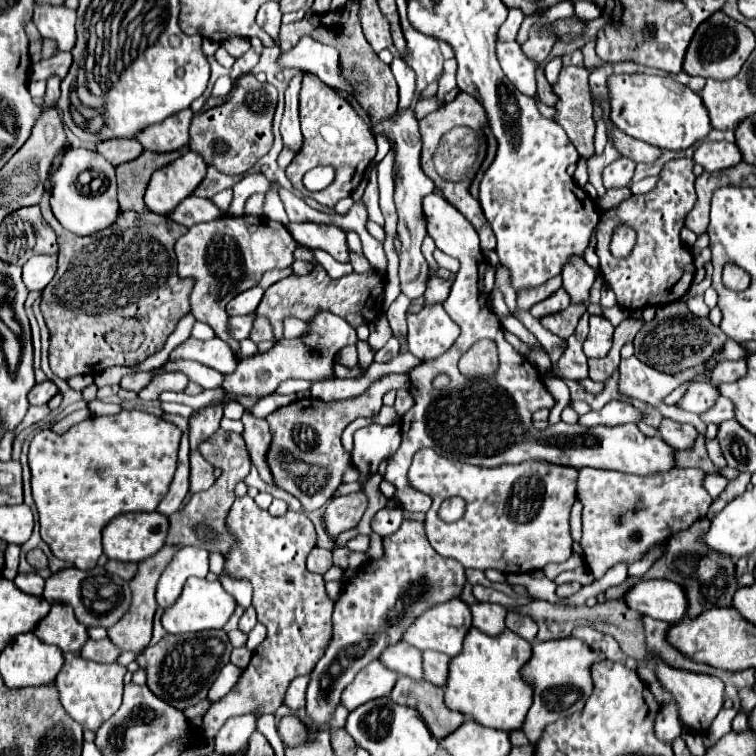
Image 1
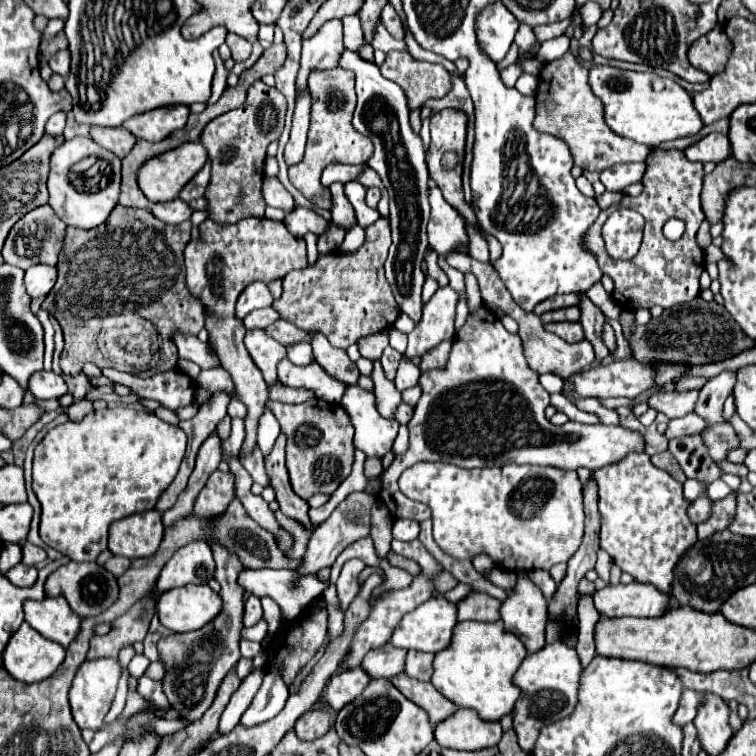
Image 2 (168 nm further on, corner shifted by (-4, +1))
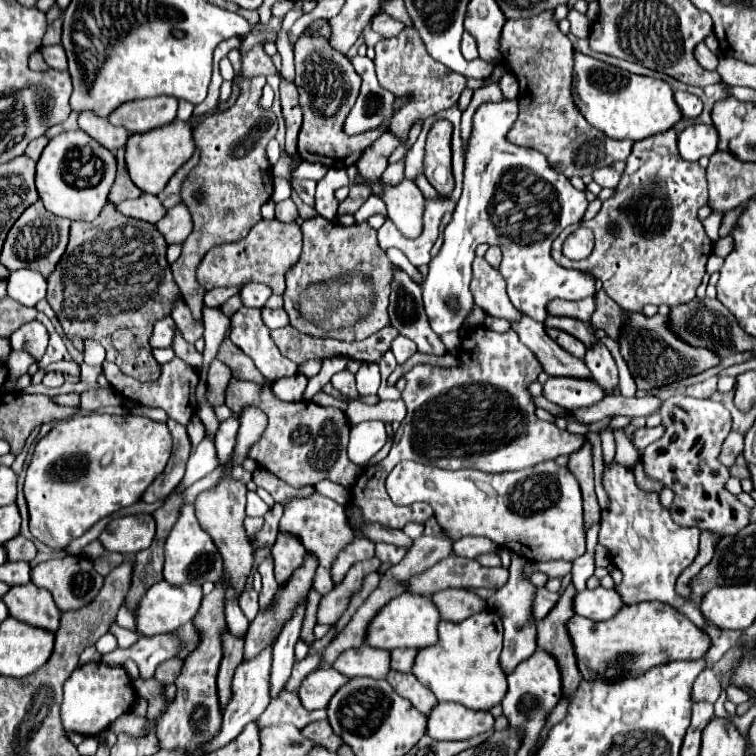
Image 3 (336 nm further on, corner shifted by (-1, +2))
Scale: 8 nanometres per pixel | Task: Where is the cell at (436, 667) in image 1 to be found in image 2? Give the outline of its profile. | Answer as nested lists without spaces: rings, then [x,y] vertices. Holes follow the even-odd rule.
[[[409,650],[405,672],[411,678],[417,678],[417,680],[431,680],[433,658],[435,658],[433,654],[423,654],[423,652],[417,652],[417,650]]]

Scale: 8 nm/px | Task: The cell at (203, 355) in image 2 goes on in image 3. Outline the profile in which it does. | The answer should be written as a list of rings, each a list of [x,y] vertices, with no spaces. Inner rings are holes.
[[[162,317],[160,321],[156,321],[156,325],[152,329],[152,337],[148,341],[154,347],[170,347],[172,337],[174,337],[174,319],[172,317]]]

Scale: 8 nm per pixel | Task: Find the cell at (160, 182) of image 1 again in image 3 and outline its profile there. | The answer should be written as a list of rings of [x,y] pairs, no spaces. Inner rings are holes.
[[[178,119],[172,125],[164,125],[160,129],[148,131],[148,133],[128,135],[126,167],[128,167],[130,177],[136,183],[136,187],[140,187],[144,193],[156,195],[166,187],[166,183],[174,175],[174,171],[192,157],[194,149],[196,149],[196,145],[192,139],[192,125]]]

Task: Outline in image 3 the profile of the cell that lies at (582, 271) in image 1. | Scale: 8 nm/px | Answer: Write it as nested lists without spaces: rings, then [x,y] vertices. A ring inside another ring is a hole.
[[[596,341],[596,345],[588,349],[584,361],[592,371],[594,381],[598,385],[604,385],[604,389],[608,389],[608,395],[614,395],[618,391],[618,369],[604,343]]]

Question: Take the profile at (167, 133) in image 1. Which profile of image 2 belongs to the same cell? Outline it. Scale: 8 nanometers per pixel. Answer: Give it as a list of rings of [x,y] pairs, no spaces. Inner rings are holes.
[[[163,106],[147,114],[139,114],[123,122],[123,126],[137,138],[147,142],[161,142],[171,132],[181,130],[187,124],[189,108],[187,106]]]

